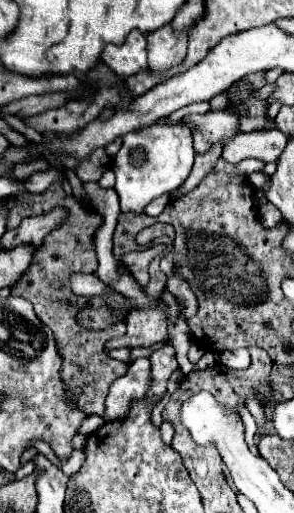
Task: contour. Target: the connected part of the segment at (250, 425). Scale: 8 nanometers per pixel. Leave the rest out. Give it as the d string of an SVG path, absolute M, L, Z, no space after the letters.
M240 407L239 408L239 416L241 417L244 426L245 426L245 440L249 445L249 449L254 455L259 455L257 445L255 443L255 433L257 430L257 424L254 417L249 413L247 408Z

